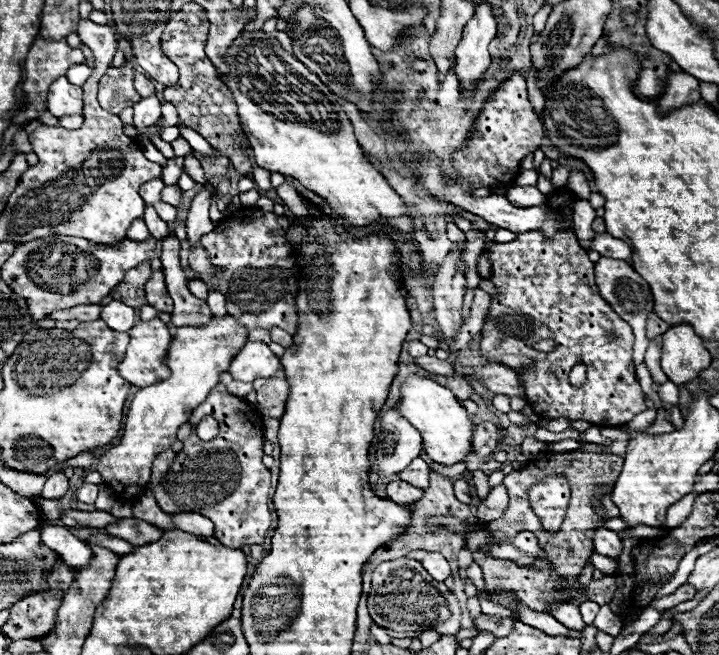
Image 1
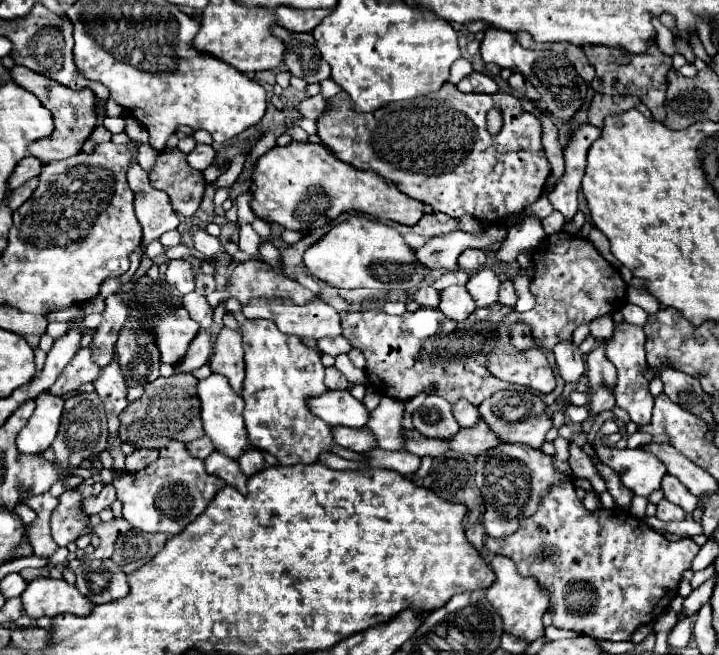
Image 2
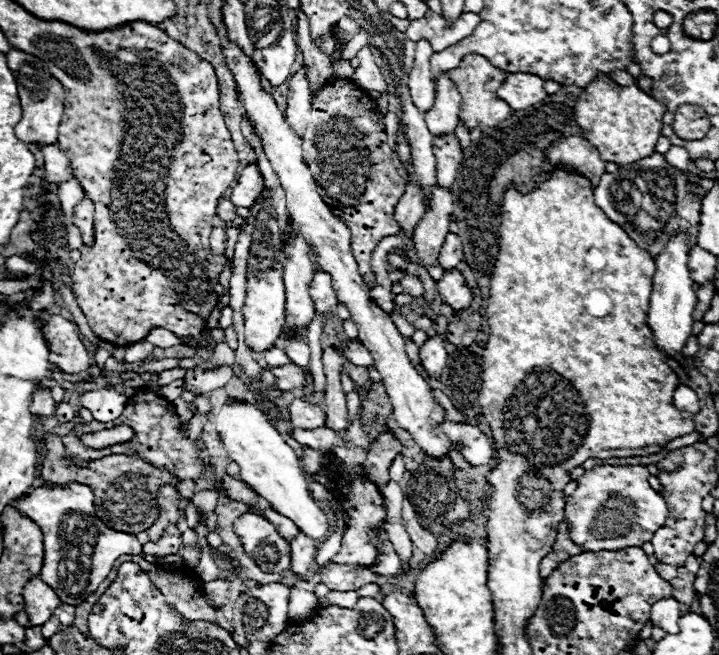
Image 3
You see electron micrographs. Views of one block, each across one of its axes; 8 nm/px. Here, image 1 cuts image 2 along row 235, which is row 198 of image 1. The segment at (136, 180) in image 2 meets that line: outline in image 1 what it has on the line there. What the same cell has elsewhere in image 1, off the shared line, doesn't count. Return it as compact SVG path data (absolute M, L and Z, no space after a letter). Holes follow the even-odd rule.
M160 178L146 182L144 186L140 186L140 196L144 198L146 204L154 206L156 202L162 200L162 190L164 190L164 182Z

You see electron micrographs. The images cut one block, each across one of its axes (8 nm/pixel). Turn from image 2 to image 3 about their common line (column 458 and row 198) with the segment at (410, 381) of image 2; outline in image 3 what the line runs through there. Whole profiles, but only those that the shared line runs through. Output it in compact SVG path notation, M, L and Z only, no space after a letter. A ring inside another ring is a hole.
M332 80L326 84L322 92L312 98L312 116L304 134L302 152L322 196L352 208L362 206L362 214L368 216L370 228L374 228L376 234L350 234L350 248L366 286L374 288L376 276L370 268L372 250L382 238L400 232L400 226L394 220L394 206L404 194L406 182L392 164L384 116L378 112L370 94L356 88L352 80Z

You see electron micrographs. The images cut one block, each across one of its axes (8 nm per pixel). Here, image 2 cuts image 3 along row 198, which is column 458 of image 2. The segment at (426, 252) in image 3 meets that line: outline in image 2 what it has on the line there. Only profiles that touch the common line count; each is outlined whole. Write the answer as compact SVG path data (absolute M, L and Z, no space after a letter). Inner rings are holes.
M478 420L478 424L472 428L460 428L460 432L448 444L454 452L478 456L494 448L498 442L500 440L496 440L494 432L484 424L484 420Z

